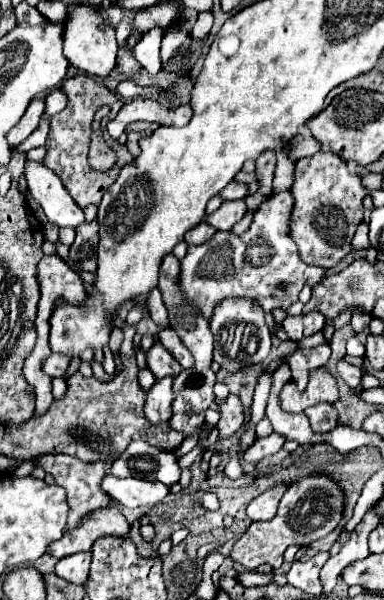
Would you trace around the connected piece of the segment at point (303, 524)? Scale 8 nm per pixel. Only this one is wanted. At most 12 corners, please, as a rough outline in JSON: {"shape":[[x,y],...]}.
{"shape":[[323,475],[285,491],[277,515],[251,523],[229,557],[279,569],[289,545],[337,527],[343,491]]}

